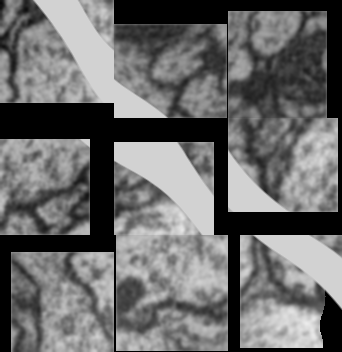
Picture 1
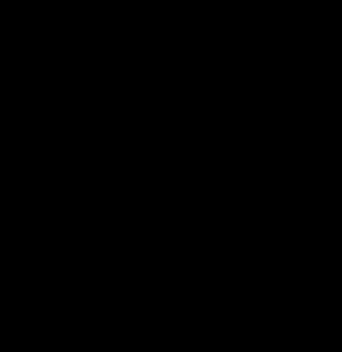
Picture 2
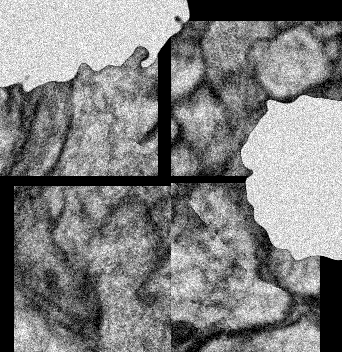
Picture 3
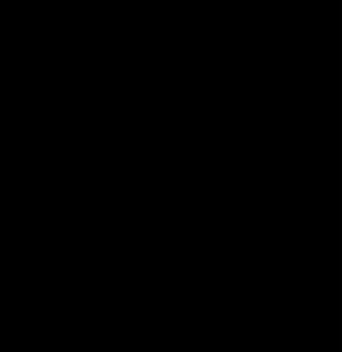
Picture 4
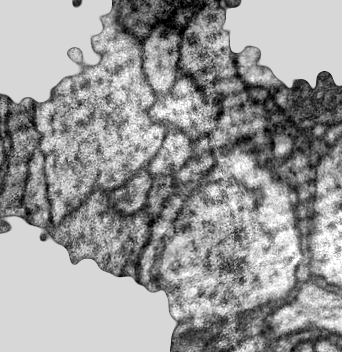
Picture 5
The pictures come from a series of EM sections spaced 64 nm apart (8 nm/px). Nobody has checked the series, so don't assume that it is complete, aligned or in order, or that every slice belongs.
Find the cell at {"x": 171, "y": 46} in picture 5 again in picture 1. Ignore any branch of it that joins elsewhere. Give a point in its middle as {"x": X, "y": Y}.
{"x": 179, "y": 63}

